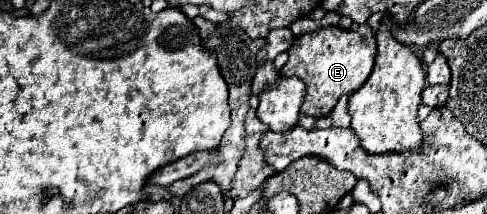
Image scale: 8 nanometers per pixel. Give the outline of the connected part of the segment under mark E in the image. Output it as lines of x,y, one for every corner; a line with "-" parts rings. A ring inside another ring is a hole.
361,24
355,32
341,26
325,26
319,32
297,36
287,54
289,60
281,68
281,78
301,78
307,86
301,114
321,118
333,110
343,94
351,94
359,86
363,86
363,82
371,74
375,60
375,34
367,24

